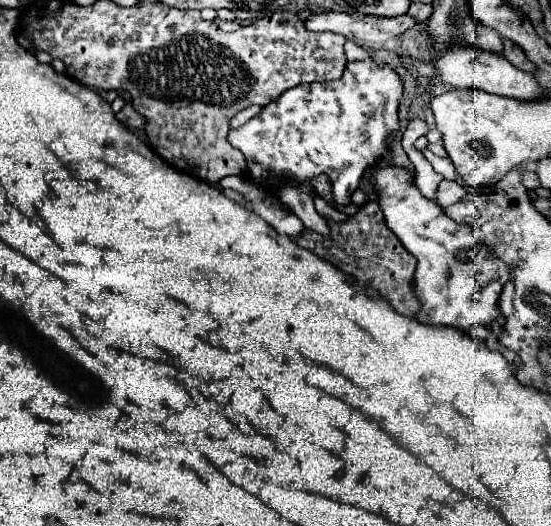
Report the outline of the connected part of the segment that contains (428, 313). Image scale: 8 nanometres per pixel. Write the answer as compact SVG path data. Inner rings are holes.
M379 166L371 178L379 196L379 206L387 226L401 244L417 258L415 294L423 304L417 320L431 326L453 326L467 330L473 324L489 324L499 316L499 294L509 280L509 266L499 260L493 250L485 248L473 236L471 228L453 222L443 208L427 200L415 186L411 170L401 166Z

